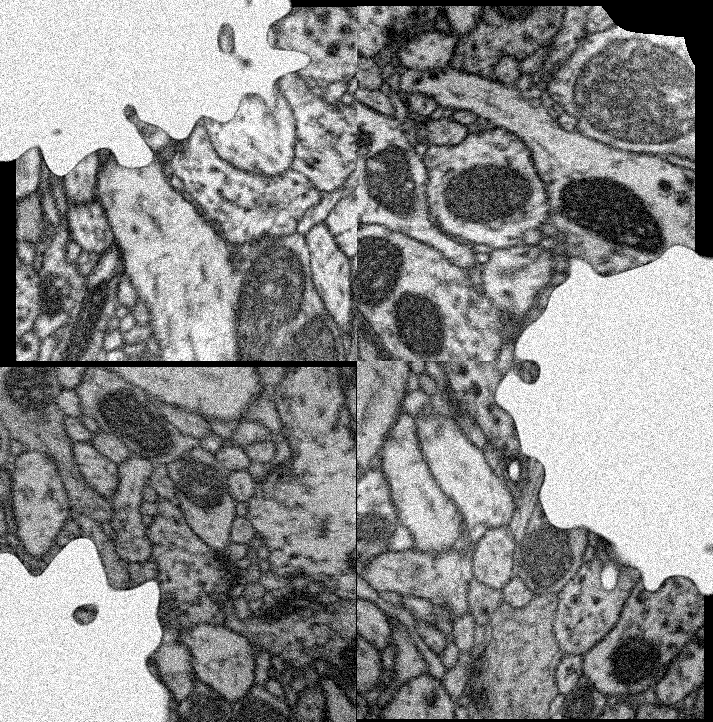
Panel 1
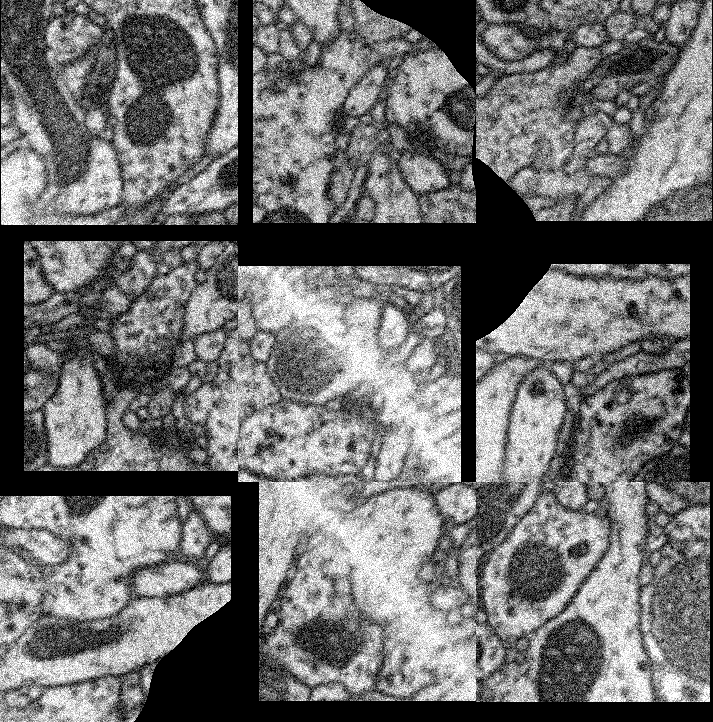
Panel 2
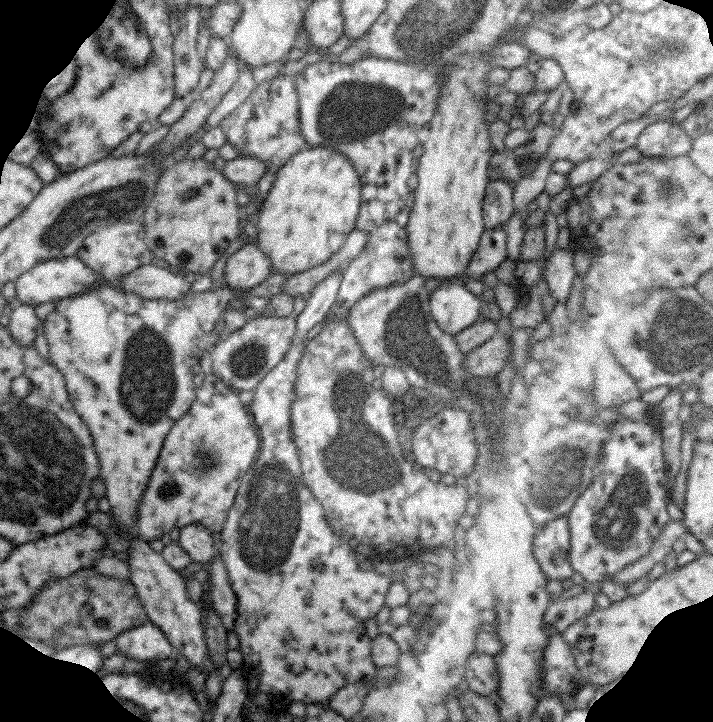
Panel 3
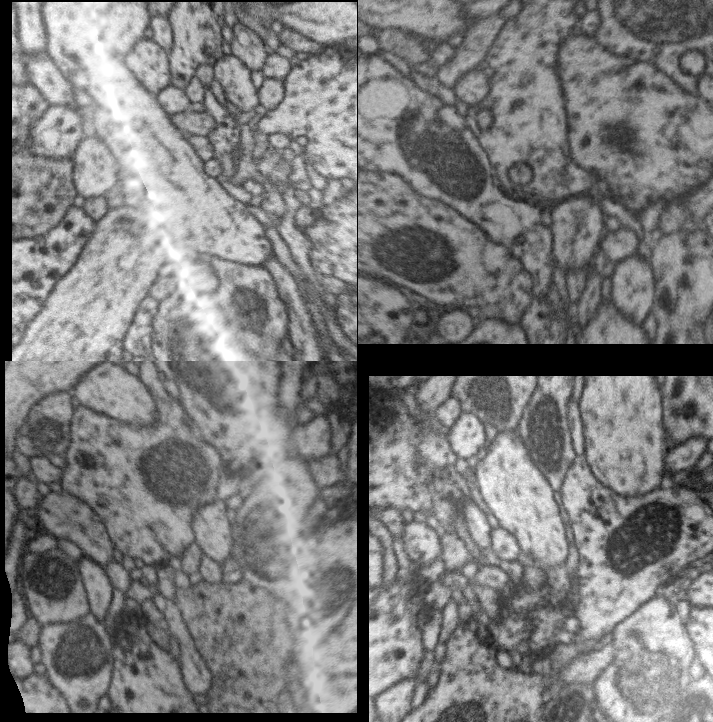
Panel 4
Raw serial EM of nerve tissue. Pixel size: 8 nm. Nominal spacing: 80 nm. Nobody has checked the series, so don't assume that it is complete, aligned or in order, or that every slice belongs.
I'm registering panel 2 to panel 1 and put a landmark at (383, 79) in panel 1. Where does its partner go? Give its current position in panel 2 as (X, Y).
(367, 154)

